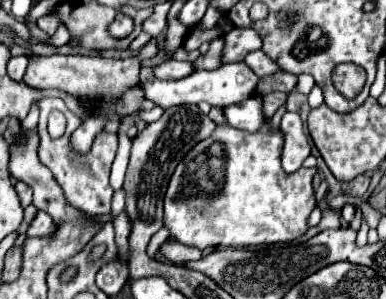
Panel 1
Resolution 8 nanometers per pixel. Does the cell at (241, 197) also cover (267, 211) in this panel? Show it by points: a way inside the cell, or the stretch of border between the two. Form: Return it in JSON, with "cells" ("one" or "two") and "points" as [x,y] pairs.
{"cells":"one","points":[[252,210]]}

